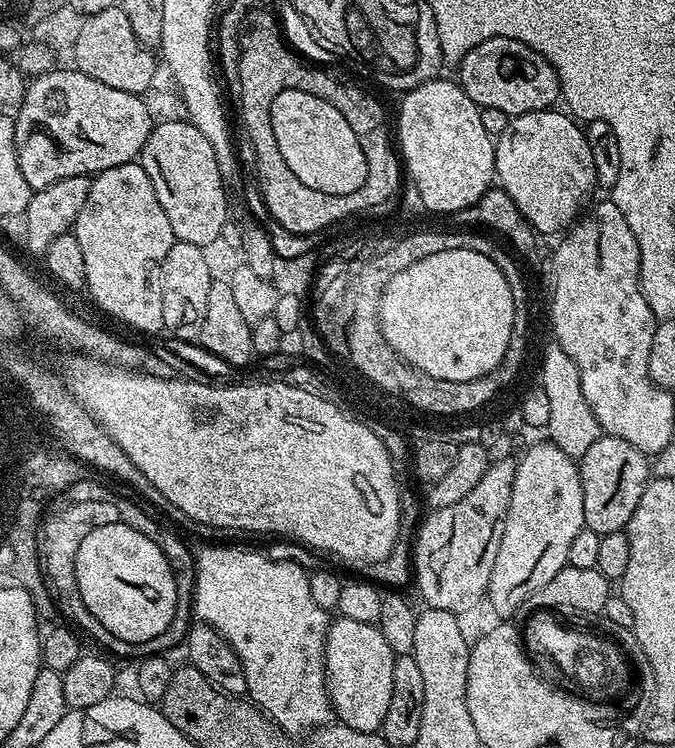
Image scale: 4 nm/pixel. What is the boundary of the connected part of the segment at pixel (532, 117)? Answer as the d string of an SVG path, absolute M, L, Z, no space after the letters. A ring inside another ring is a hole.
M545 110L511 117L508 129L494 144L495 175L499 183L510 194L528 223L540 234L556 232L563 224L571 225L581 211L580 203L584 195L594 188L596 179L587 135L571 115L556 111Z

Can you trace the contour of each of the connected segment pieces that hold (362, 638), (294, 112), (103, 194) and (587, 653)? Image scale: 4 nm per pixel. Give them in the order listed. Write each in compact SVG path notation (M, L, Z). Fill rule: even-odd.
M340 616L338 622L340 624L331 625L331 635L324 650L324 666L330 677L331 687L348 692L352 684L359 682L360 676L368 676L368 692L352 692L347 696L344 692L333 691L330 699L335 715L341 725L356 731L376 732L384 723L386 710L390 710L390 690L394 690L396 657L390 646L386 646L386 638L382 638L380 629L375 624L350 622L350 618L345 616Z
M282 90L272 99L266 120L267 123L272 123L271 139L276 142L292 175L306 187L325 192L326 195L348 195L362 186L367 176L367 160L362 154L360 137L356 136L342 114L330 102L302 90Z
M133 162L99 173L89 183L88 197L74 221L74 234L86 262L86 288L92 291L97 306L140 332L161 331L160 264L172 248L174 237L144 167Z
M536 610L531 614L533 616L522 624L522 643L529 653L537 652L538 655L553 660L574 683L593 692L588 694L601 701L615 701L615 696L620 696L627 690L628 664L610 641L603 640L592 632L583 632L580 628L567 628L555 611Z

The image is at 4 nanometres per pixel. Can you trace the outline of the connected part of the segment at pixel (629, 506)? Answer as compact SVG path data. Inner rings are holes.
M601 434L594 446L579 457L578 463L585 525L600 537L625 531L634 510L638 510L638 498L642 498L642 490L646 490L650 479L649 457L630 446L630 442L622 442L622 438Z

